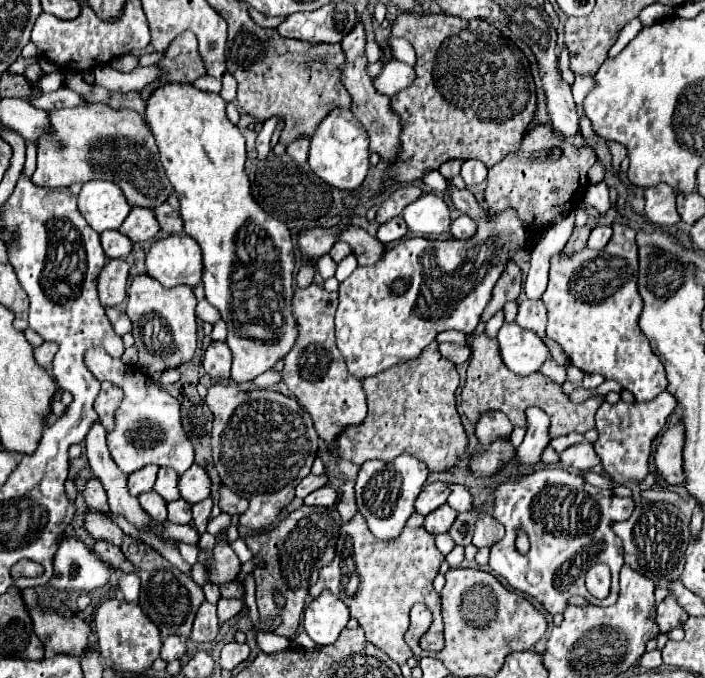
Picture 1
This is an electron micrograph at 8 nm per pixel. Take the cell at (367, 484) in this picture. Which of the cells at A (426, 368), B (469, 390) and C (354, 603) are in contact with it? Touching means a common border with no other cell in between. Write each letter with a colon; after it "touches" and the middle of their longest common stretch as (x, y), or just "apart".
A: touches (398, 456)
B: apart
C: touches (378, 538)

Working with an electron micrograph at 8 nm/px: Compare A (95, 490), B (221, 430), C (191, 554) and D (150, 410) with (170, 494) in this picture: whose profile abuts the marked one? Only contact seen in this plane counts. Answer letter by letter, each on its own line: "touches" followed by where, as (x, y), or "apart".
A: apart
B: apart
C: apart
D: touches (170, 469)

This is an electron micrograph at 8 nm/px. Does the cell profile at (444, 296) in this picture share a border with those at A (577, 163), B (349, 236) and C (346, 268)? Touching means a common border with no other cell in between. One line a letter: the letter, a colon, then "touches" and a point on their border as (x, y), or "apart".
A: touches (505, 209)
B: touches (374, 262)
C: touches (349, 275)

